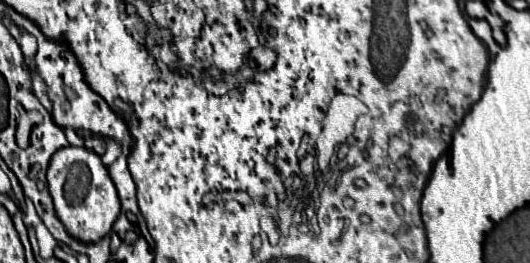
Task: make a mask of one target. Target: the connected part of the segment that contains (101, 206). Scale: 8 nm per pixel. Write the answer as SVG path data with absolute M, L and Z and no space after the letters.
M65 146L51 156L47 168L47 184L53 196L55 212L67 232L81 242L97 242L103 238L119 216L119 196L101 156L85 146Z

